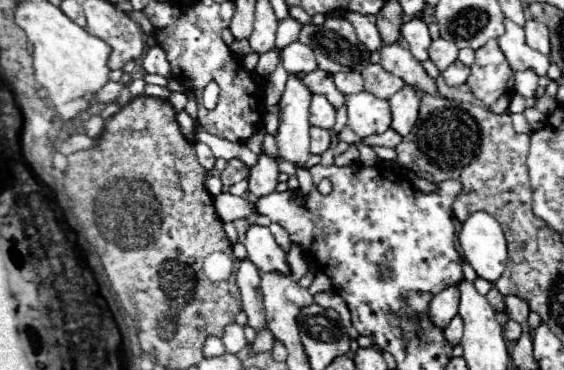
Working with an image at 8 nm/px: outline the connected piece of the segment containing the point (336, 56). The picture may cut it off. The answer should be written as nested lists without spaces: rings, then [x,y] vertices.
[[[338,17],[338,19],[326,19],[322,25],[304,25],[302,31],[300,31],[300,41],[304,45],[308,45],[316,59],[318,59],[318,65],[322,71],[326,73],[340,73],[340,71],[362,71],[362,67],[366,67],[370,61],[370,53],[366,51],[366,47],[358,41],[356,37],[356,31],[352,27],[350,21],[346,21],[344,17]]]

